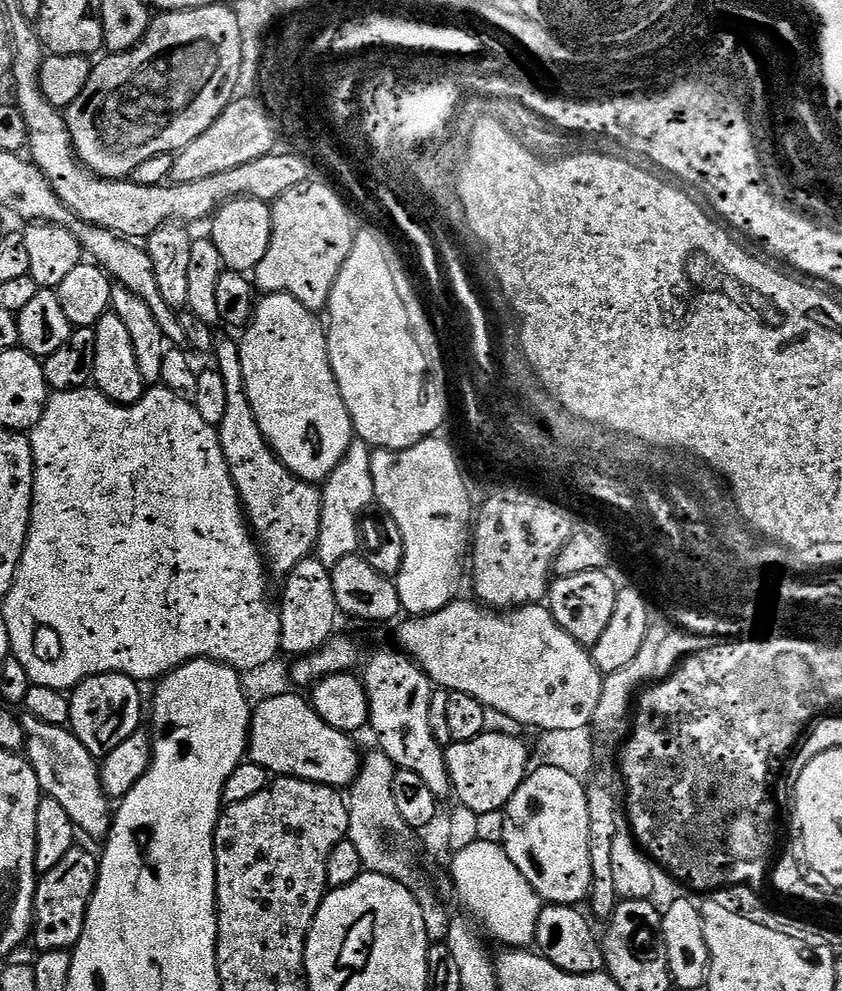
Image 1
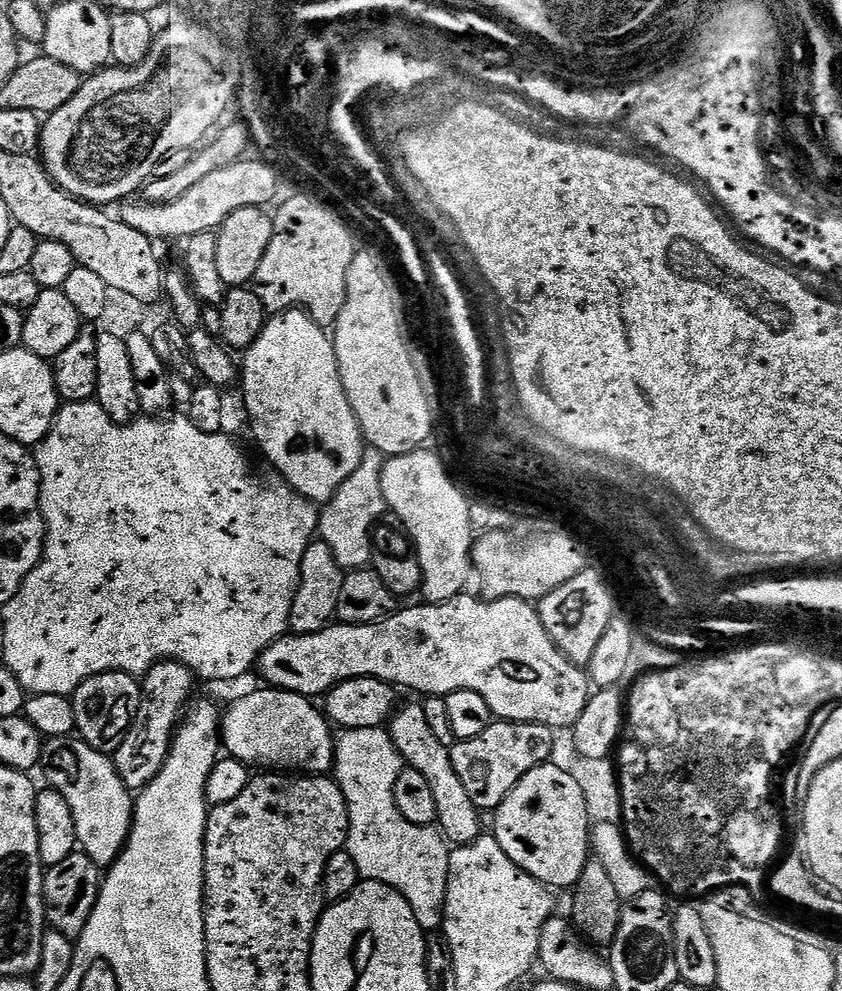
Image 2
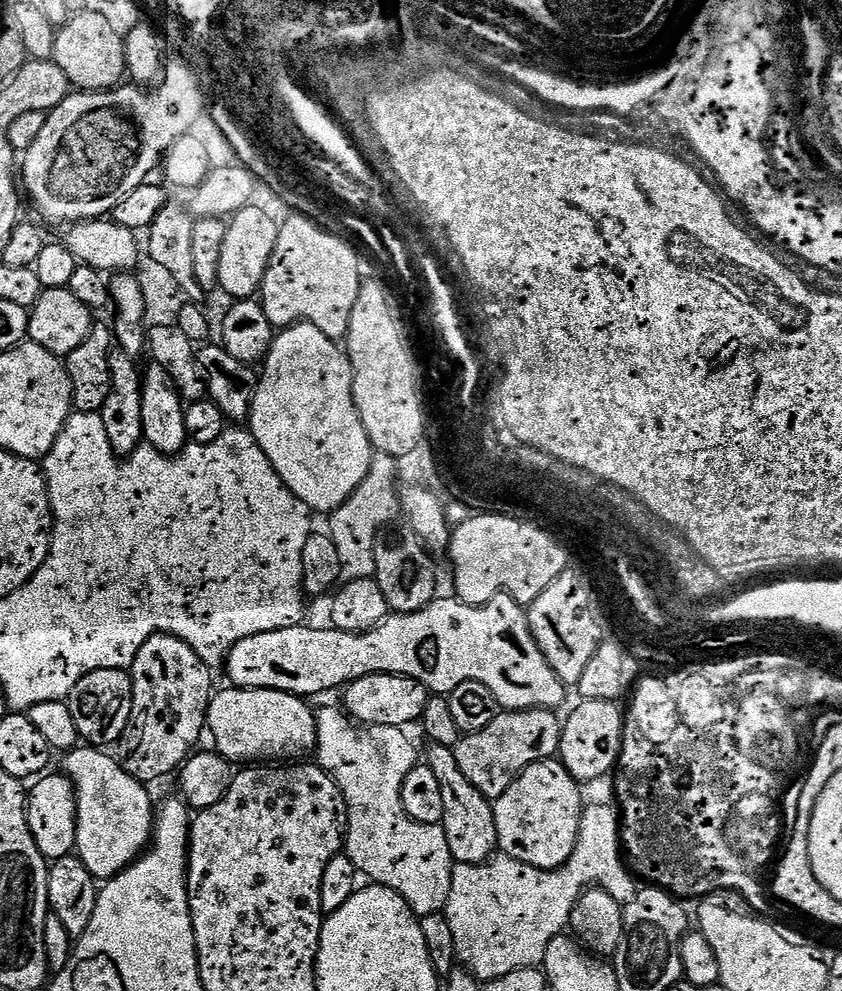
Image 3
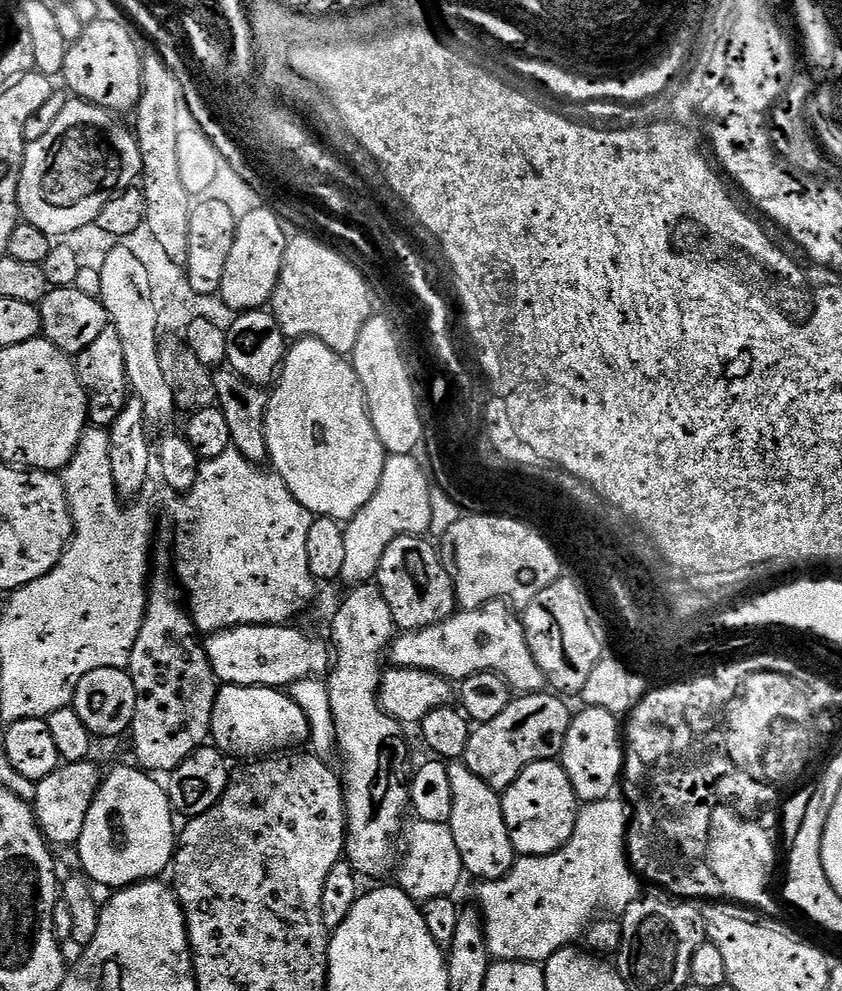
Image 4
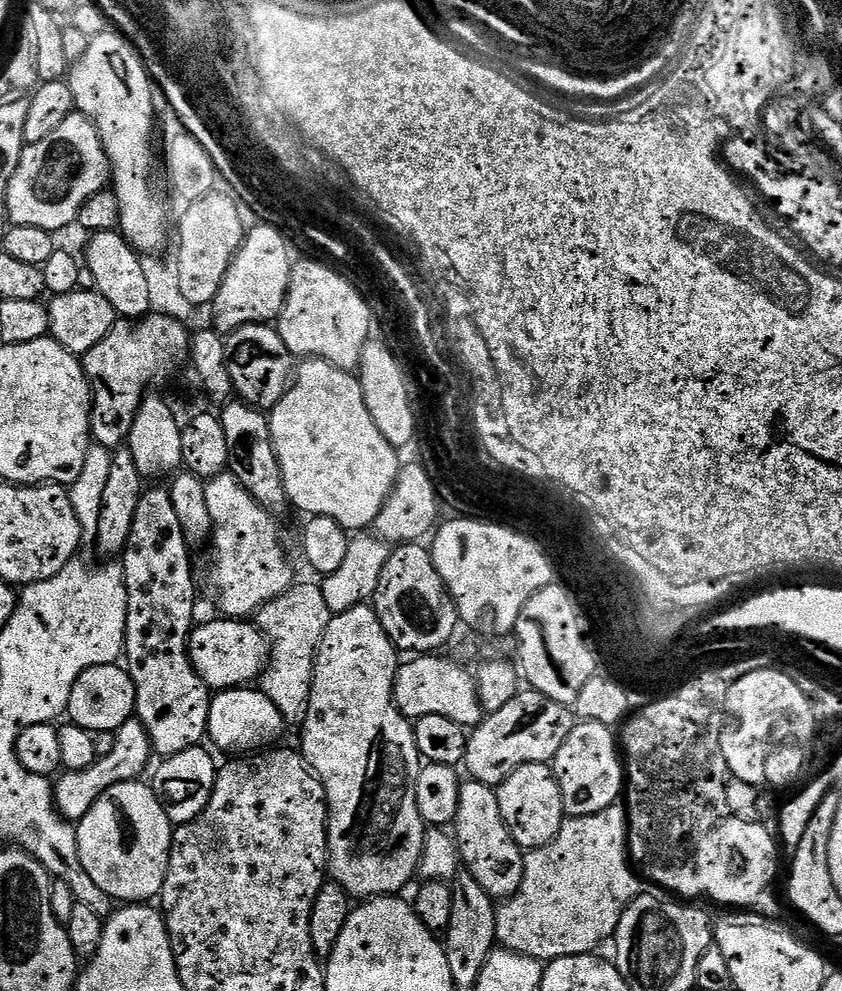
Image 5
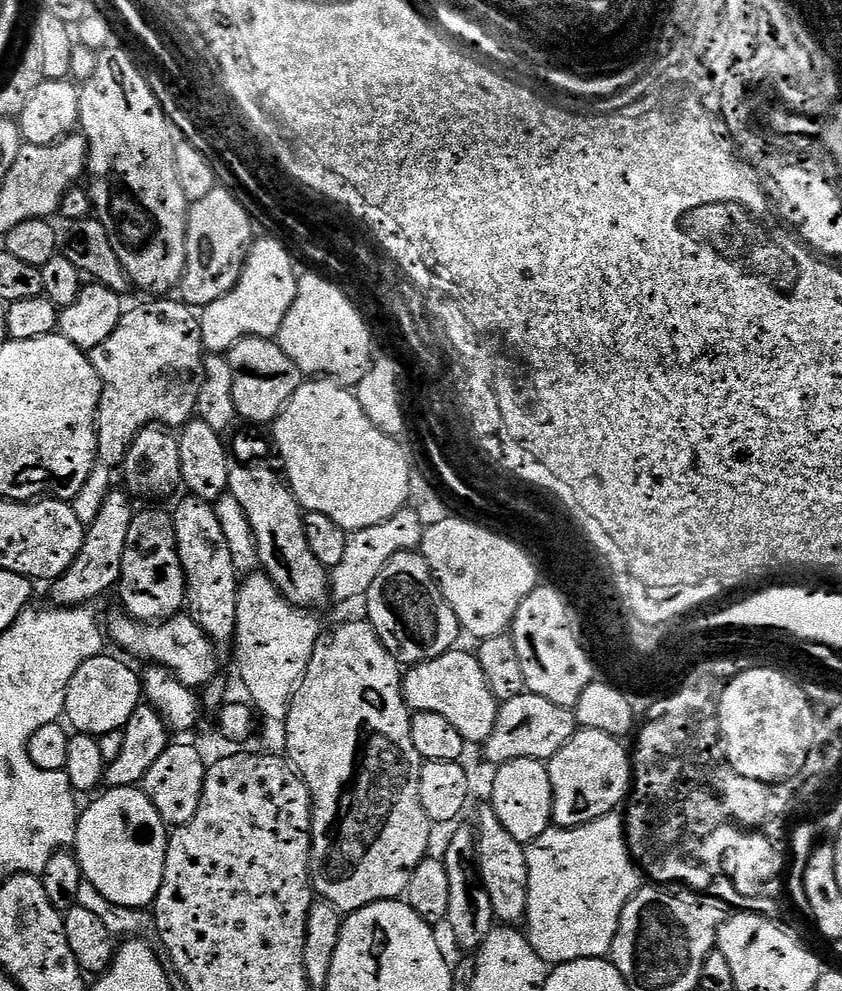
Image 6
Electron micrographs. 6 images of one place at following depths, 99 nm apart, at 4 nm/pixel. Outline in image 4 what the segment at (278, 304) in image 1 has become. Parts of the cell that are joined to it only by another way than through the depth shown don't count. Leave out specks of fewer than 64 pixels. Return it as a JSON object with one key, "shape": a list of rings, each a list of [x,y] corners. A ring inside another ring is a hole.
{"shape":[[[298,340],[285,351],[284,362],[268,397],[268,409],[264,412],[264,433],[271,467],[314,517],[325,516],[341,522],[351,520],[374,497],[382,482],[386,453],[374,430],[374,422],[370,422],[362,382],[351,363],[322,342]]]}

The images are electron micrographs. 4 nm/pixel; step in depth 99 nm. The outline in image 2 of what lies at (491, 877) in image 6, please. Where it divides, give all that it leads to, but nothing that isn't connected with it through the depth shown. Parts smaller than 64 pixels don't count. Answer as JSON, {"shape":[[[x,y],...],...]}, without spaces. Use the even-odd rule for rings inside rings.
{"shape":[[[423,703],[408,704],[399,709],[391,717],[390,731],[392,741],[407,767],[418,770],[430,782],[430,790],[434,793],[434,802],[438,805],[438,828],[449,845],[459,846],[472,844],[481,836],[480,828],[481,809],[474,806],[474,802],[467,792],[466,786],[458,779],[454,770],[454,762],[449,745],[438,742],[438,738],[430,730],[426,722]]]}

